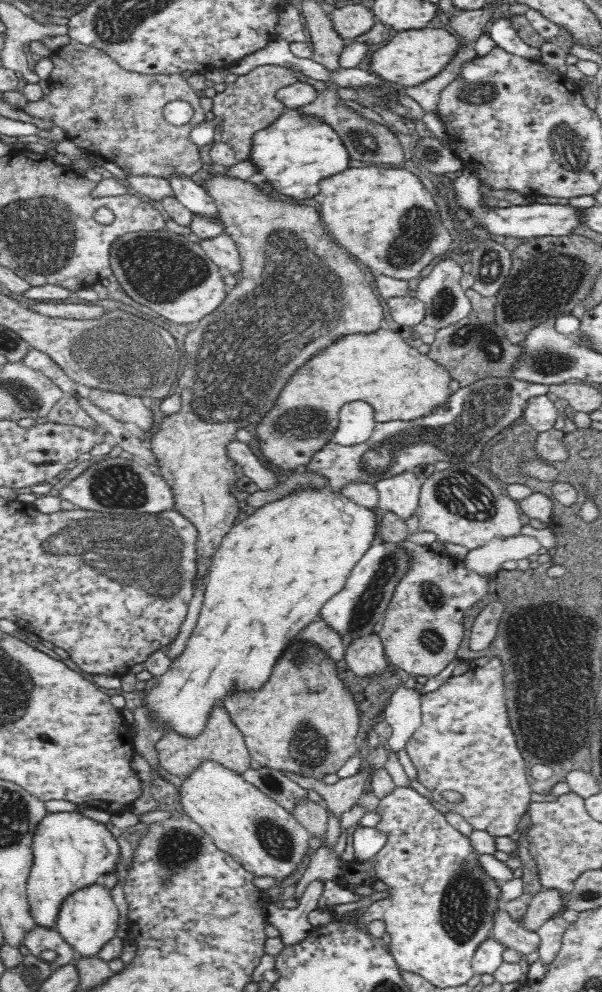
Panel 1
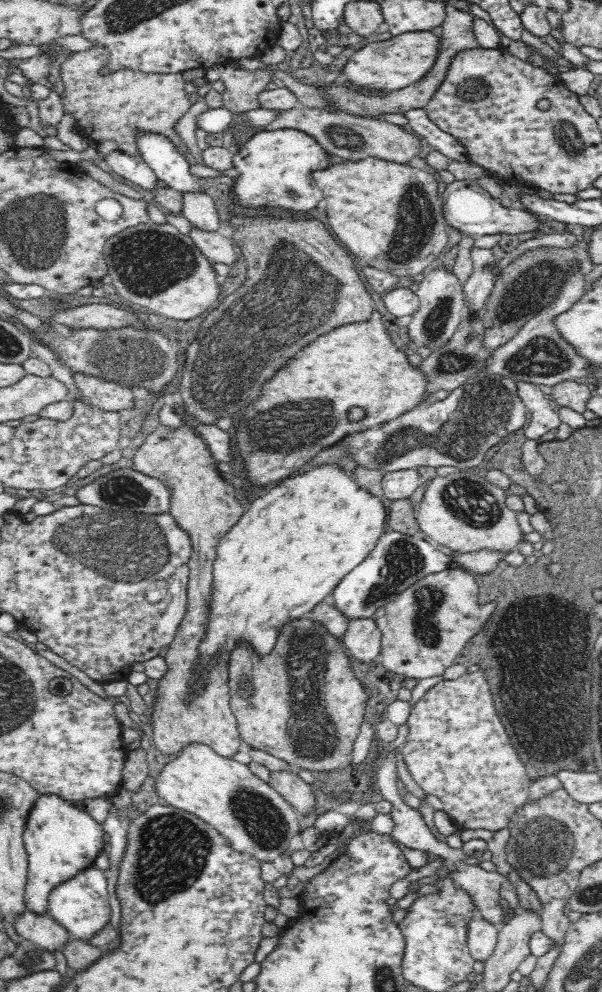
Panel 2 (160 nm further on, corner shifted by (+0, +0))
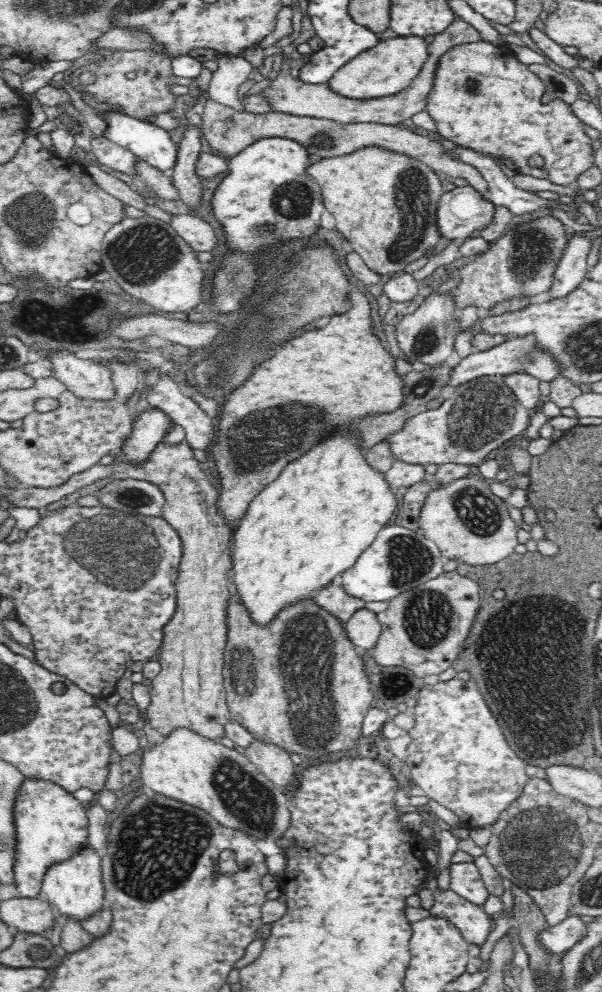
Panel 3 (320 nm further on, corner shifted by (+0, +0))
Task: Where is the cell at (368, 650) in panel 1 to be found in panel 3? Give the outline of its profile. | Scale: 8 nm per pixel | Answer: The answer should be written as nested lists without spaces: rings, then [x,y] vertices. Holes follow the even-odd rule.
[[[366,607],[360,608],[344,623],[348,638],[360,651],[374,648],[381,632],[381,622],[377,614]]]

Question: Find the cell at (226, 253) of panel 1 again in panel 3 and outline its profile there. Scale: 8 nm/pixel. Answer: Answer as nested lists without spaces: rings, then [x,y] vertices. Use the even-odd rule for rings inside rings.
[[[171,214],[169,223],[194,252],[209,252],[218,246],[214,228],[194,214]]]

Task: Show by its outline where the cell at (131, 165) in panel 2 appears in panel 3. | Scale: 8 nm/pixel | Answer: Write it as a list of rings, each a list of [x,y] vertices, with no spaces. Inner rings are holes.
[[[98,136],[91,141],[91,152],[98,162],[134,177],[134,167],[131,165],[136,156],[124,147],[114,144],[105,136]]]

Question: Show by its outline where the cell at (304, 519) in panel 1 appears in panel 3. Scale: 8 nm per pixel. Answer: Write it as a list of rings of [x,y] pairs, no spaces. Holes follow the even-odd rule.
[[[357,419],[354,422],[350,422],[350,424],[334,426],[324,440],[320,440],[318,444],[314,444],[312,448],[308,449],[308,452],[304,452],[302,456],[292,460],[290,464],[286,464],[282,468],[282,472],[278,474],[278,478],[267,484],[264,490],[254,497],[248,507],[248,511],[244,514],[244,518],[240,520],[237,531],[233,534],[231,558],[234,562],[234,586],[236,586],[236,592],[238,592],[240,600],[242,600],[242,604],[248,608],[250,616],[254,616],[254,620],[258,624],[268,624],[284,606],[294,604],[294,602],[298,602],[302,598],[310,598],[320,588],[324,588],[328,582],[332,582],[337,577],[339,578],[341,573],[354,566],[356,558],[372,544],[373,540],[376,540],[378,532],[388,525],[390,520],[394,519],[400,503],[400,495],[390,488],[385,473],[372,468],[372,465],[366,460],[367,450],[364,450],[363,446],[361,446],[361,436],[357,432],[356,425],[358,423],[359,420]]]

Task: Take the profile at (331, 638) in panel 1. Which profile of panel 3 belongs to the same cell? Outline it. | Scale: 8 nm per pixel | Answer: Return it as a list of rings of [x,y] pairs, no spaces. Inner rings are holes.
[[[339,578],[328,582],[314,594],[315,601],[324,609],[333,614],[341,622],[346,622],[354,612],[366,606],[366,601],[348,594],[341,585]]]

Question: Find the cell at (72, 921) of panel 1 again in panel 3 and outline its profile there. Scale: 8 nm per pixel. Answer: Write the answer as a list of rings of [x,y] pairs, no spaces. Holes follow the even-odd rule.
[[[86,844],[79,852],[68,856],[68,860],[54,862],[46,868],[42,878],[42,897],[52,904],[60,918],[70,917],[74,920],[84,920],[96,914],[105,902],[104,885],[101,881],[101,854]]]

